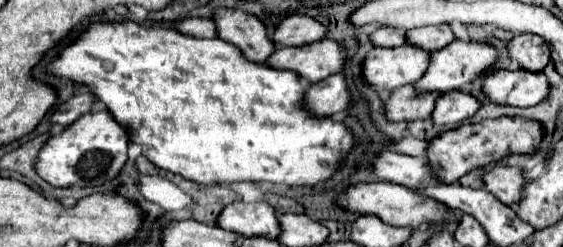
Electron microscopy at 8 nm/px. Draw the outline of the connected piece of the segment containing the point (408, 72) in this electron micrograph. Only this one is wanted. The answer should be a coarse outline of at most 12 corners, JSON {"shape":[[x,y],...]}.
{"shape":[[404,44],[366,54],[362,76],[372,88],[418,82],[430,52]]}

